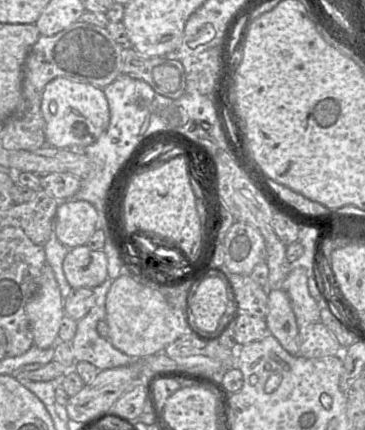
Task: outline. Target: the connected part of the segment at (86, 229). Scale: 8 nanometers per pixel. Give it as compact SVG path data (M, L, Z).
M84 200L61 202L54 219L54 234L68 249L86 245L99 229L96 208Z

